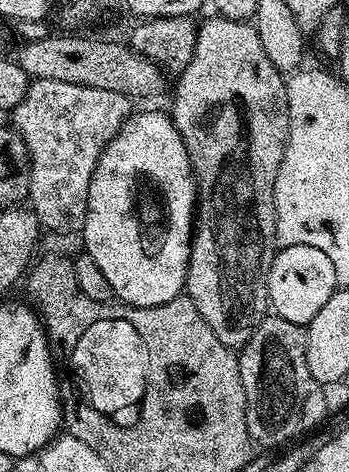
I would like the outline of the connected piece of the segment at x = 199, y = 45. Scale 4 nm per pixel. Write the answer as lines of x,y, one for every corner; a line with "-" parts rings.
219,16
211,17
206,19
205,22
201,21
199,23
192,59
190,64
186,64
186,68
180,71
175,79
175,82
177,81
176,91
172,94
172,110
170,109
171,120
178,128
178,132
189,151
188,159
192,162
192,173
195,177
198,191
194,229
192,231
192,251
188,257
186,294
198,308
198,312
202,312
202,320
206,320
206,324
210,324
214,336
218,336
218,340
222,340
222,344
233,348
242,348
250,340
250,336
255,332
257,324
269,313
270,303
268,296
256,294
256,292
268,292
268,290
256,290
256,288
262,286
262,280
268,280
268,274
264,268
270,268
272,263
272,260
266,260
262,256
274,256
273,254
262,254
262,252
266,252
266,244
270,244
270,242
262,242
260,240
260,226
254,226
252,222
246,224
246,214
250,214
246,210
246,204
264,206
266,192
270,192
270,198
274,198
274,180
278,176
278,168
282,164
284,145
288,139
288,129
290,128
290,120
288,119
288,88
285,75
278,68
274,68
274,64
270,64
266,51
262,49
262,40
258,40
258,32
251,21
239,22
238,20
230,20
229,18

